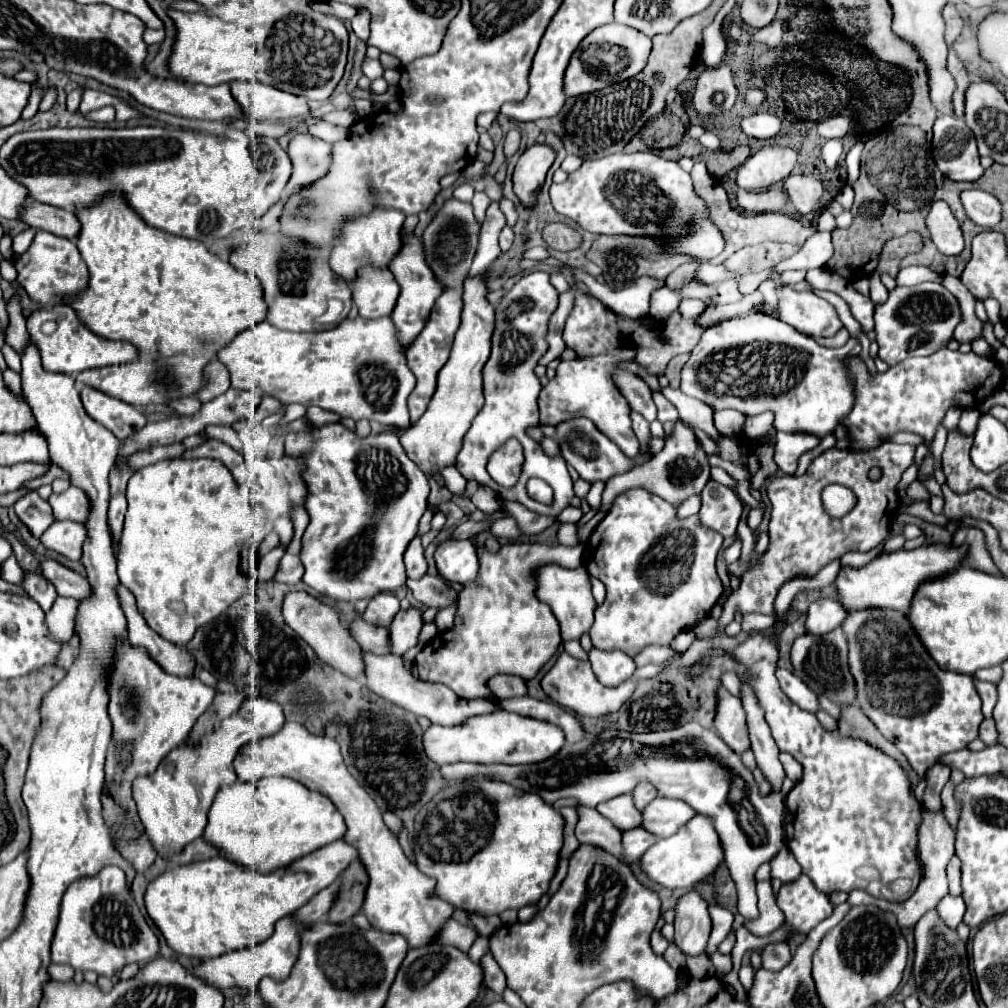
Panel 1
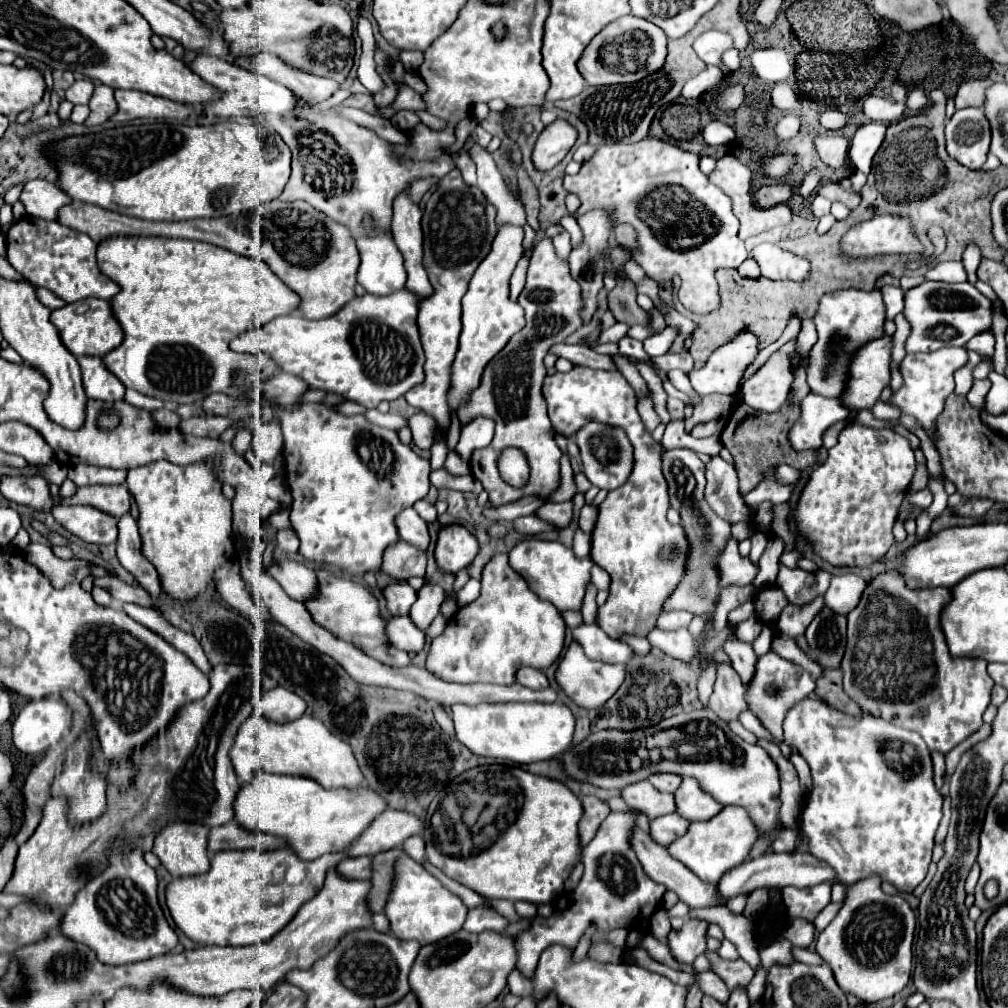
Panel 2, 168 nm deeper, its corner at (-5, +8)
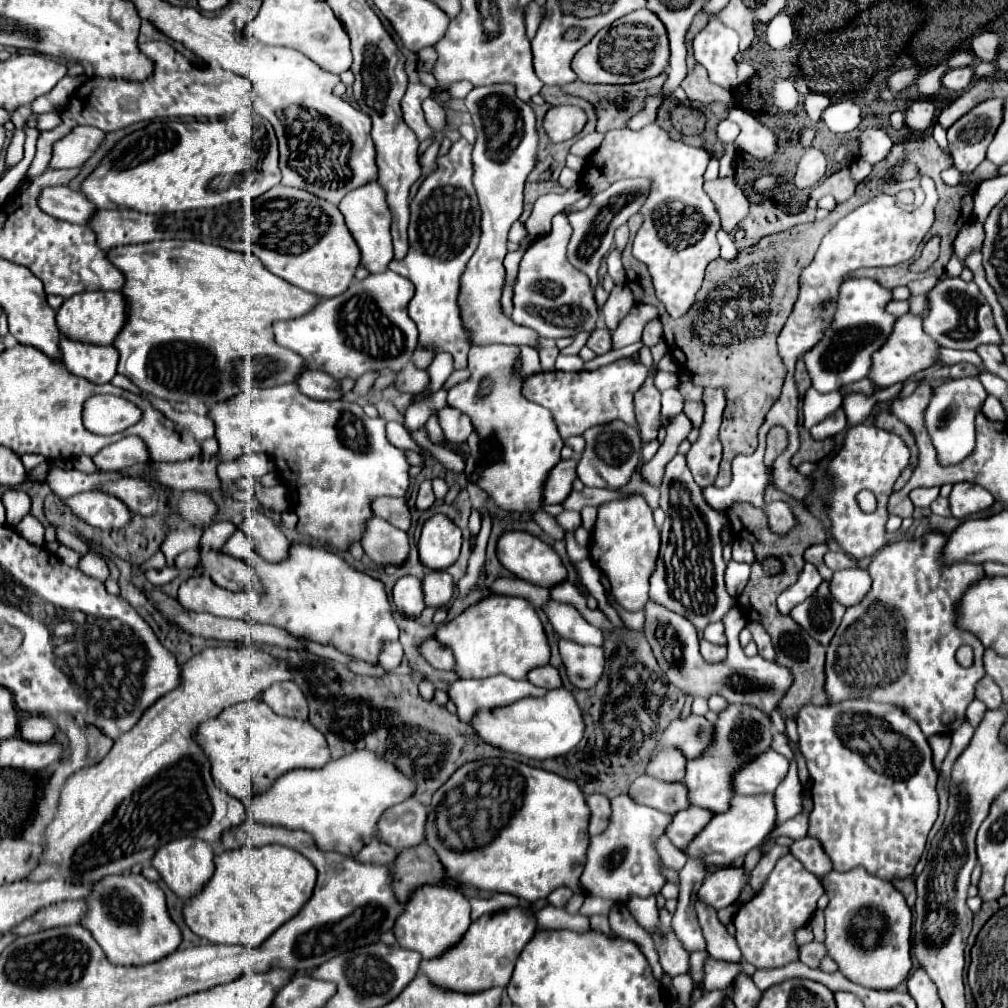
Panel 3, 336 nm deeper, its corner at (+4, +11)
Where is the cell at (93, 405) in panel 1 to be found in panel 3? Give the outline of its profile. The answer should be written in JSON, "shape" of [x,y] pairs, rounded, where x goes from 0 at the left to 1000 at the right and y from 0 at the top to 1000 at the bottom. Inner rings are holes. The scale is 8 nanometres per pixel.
{"shape":[[[62,336],[60,344],[63,362],[71,372],[95,382],[103,382],[115,372],[117,350],[111,342],[89,344],[85,340],[67,340],[65,336]]]}

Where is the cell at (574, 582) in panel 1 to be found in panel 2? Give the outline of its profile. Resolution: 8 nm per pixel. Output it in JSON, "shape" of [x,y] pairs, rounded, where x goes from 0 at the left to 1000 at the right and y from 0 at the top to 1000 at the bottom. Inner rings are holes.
{"shape":[[[523,534],[507,546],[505,560],[511,567],[515,567],[521,573],[525,583],[535,593],[547,597],[551,603],[555,603],[555,605],[574,605],[576,603],[582,577],[586,575],[588,556],[584,552],[576,556],[576,554],[570,554],[568,546],[559,542],[557,538]]]}

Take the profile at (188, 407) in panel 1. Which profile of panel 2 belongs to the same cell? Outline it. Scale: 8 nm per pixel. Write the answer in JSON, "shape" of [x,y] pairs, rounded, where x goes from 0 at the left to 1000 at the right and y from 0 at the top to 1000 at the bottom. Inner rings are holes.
{"shape":[[[209,391],[201,399],[201,407],[211,413],[223,413],[231,417],[229,425],[249,425],[255,427],[261,421],[275,419],[281,429],[281,456],[283,456],[283,478],[289,486],[289,520],[299,536],[297,552],[311,558],[322,558],[336,562],[342,567],[358,569],[364,565],[374,565],[378,562],[380,548],[390,540],[396,530],[392,526],[390,514],[396,506],[410,502],[414,496],[422,494],[426,488],[426,454],[414,450],[408,442],[400,440],[392,427],[368,421],[360,411],[340,413],[326,401],[301,399],[291,407],[271,407],[271,399],[253,391],[251,397],[237,397],[223,391]]]}

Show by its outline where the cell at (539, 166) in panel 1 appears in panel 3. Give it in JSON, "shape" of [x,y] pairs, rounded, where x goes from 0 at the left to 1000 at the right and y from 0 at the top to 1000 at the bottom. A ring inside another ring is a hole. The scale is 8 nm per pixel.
{"shape":[[[558,104],[558,106],[546,106],[544,112],[540,114],[538,128],[542,130],[544,138],[548,142],[558,142],[567,138],[577,130],[581,122],[581,114],[573,106]]]}

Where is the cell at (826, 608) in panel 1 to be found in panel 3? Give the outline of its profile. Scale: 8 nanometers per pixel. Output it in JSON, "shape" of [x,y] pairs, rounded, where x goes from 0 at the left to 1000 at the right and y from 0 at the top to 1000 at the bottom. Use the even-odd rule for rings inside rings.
{"shape":[[[859,564],[827,566],[823,574],[823,588],[837,602],[853,598],[859,586],[863,586],[863,570]]]}

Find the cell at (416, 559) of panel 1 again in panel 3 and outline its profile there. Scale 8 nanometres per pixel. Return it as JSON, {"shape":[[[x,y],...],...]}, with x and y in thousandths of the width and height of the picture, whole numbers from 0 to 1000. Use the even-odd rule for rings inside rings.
{"shape":[[[379,493],[371,497],[371,511],[389,519],[391,523],[405,527],[407,525],[407,507],[403,495],[395,493]]]}

